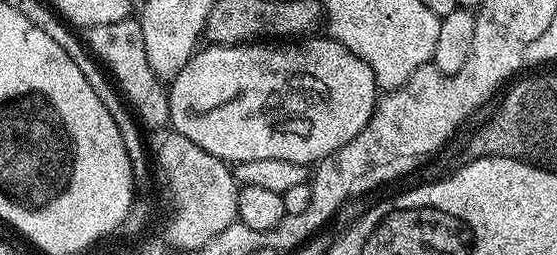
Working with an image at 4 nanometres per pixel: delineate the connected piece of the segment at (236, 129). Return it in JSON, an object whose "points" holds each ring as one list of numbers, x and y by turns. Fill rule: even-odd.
{"points":[[317,36,298,41,298,46,293,40,284,44,254,40,235,46,209,44,204,47,206,50,198,49,179,76,168,83,169,126,226,164,243,160,295,160,295,164,308,167,334,154,363,132,377,107,379,91,375,72,358,54,343,48,331,36,313,37]]}

